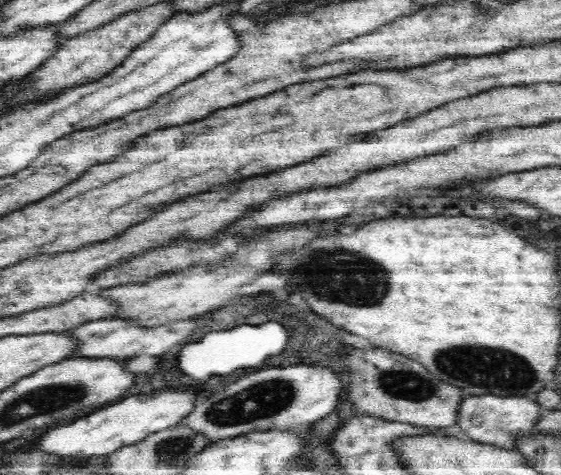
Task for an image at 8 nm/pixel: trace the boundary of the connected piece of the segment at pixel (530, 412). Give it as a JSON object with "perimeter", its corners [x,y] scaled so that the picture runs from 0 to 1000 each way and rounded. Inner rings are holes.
{"perimeter":[[[841,829],[829,836],[818,848],[813,865],[813,882],[822,912],[838,926],[866,931],[868,937],[895,939],[900,947],[922,952],[913,920],[918,914],[941,914],[957,909],[954,903],[955,882],[961,880],[964,855],[957,844],[947,844],[943,836],[918,836],[911,832],[886,829]]]}

